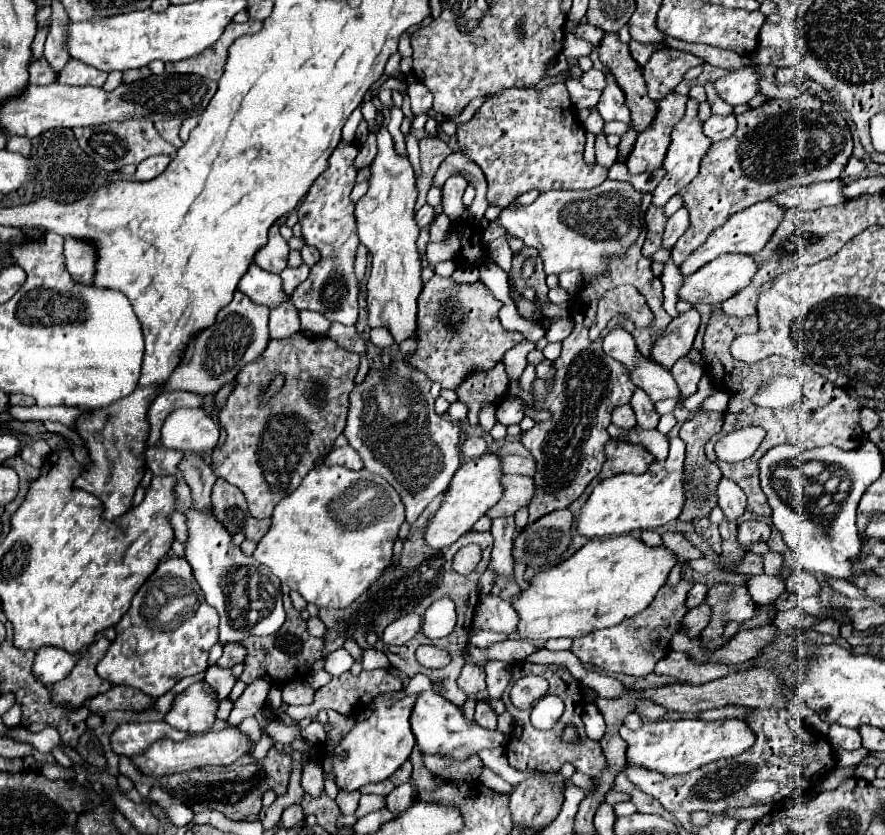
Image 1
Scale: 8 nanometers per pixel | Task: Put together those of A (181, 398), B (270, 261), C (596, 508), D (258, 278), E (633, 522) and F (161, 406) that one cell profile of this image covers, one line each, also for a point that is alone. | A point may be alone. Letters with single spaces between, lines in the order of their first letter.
A F
B
C E
D

